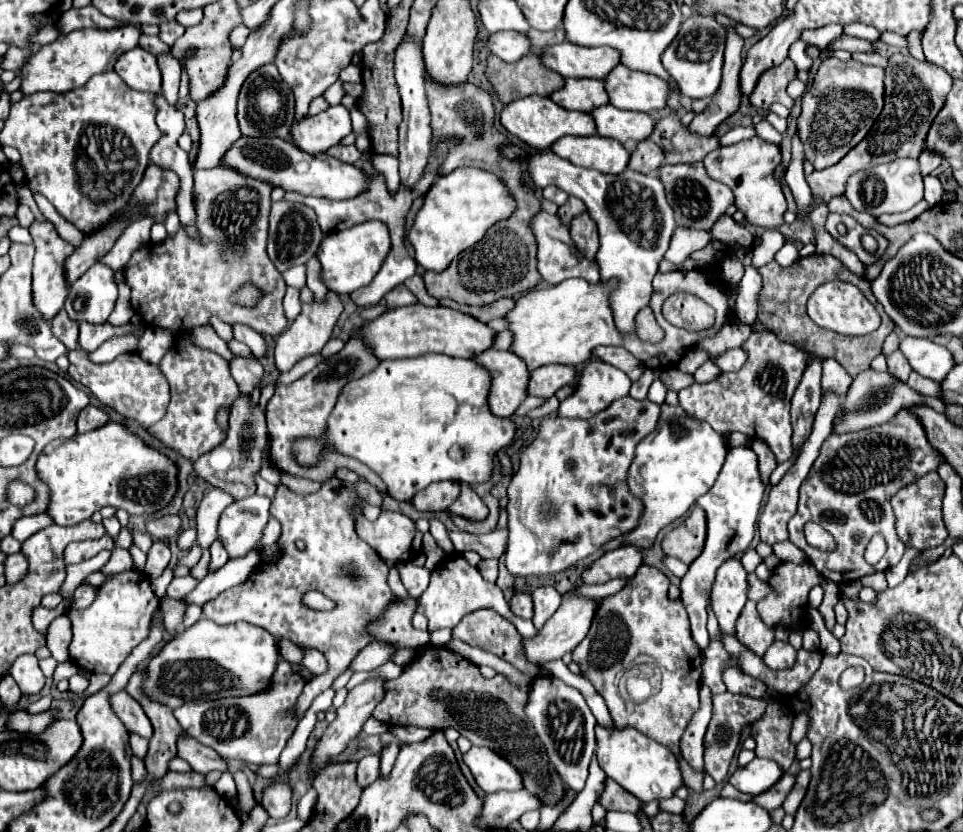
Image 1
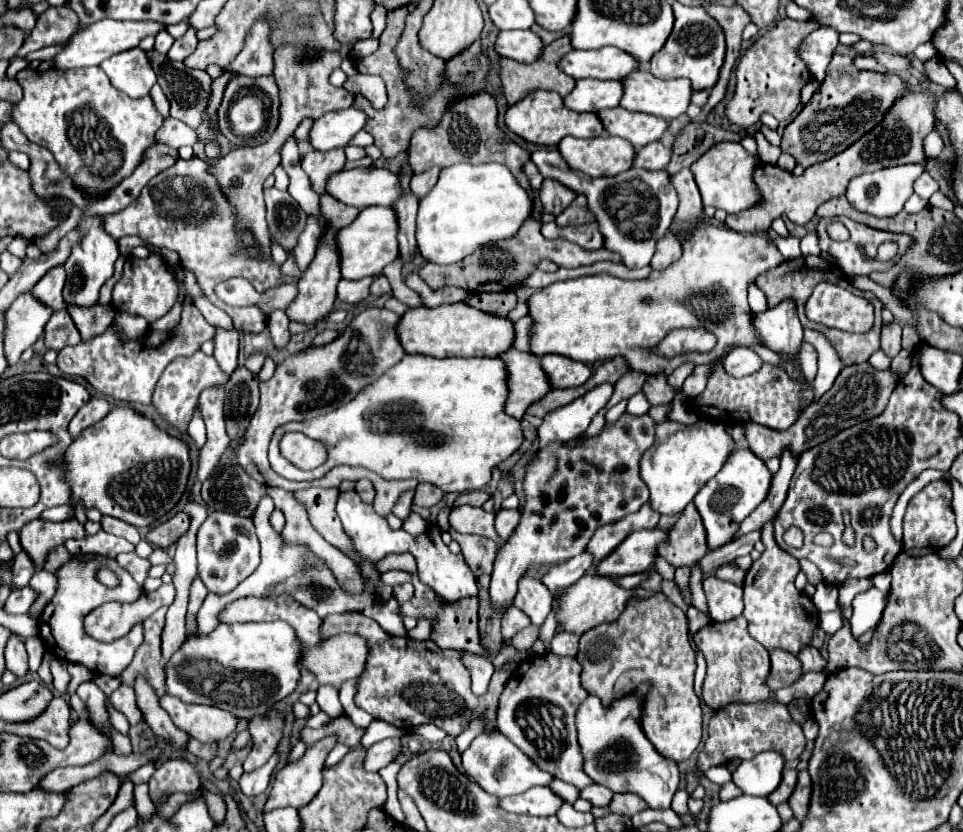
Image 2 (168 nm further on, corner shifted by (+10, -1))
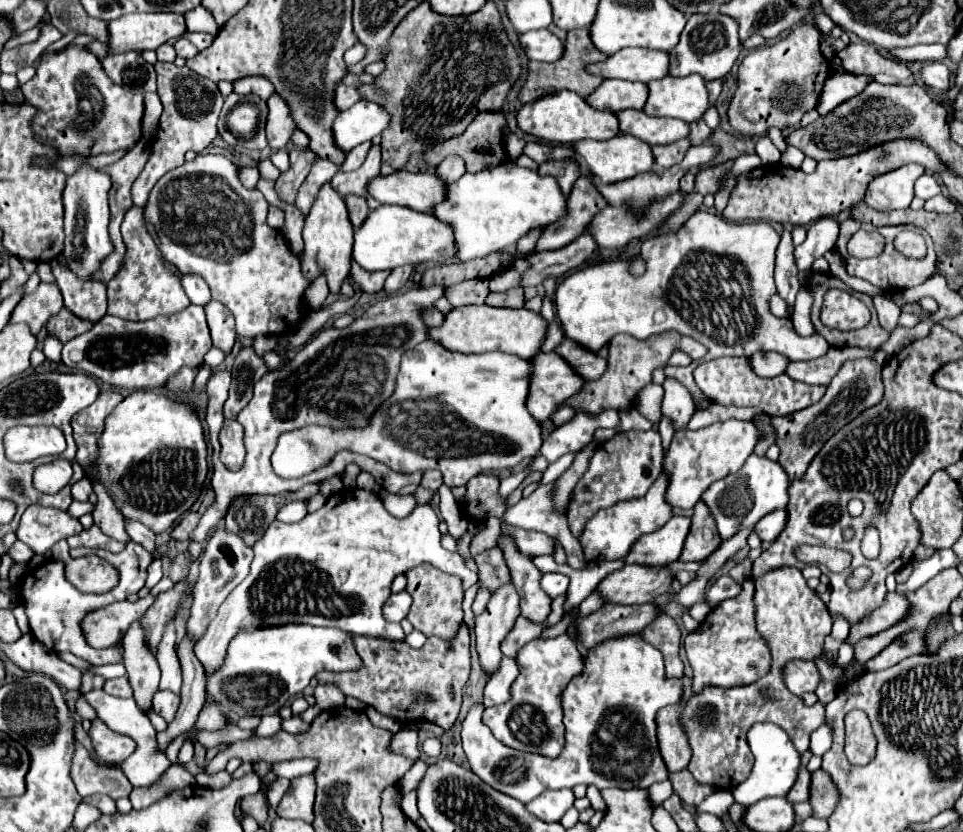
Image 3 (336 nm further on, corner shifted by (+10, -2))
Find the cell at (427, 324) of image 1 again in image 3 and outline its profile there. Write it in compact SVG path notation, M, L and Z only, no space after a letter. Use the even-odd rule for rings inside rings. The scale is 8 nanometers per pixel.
M487 304L481 306L463 306L455 308L445 316L441 328L431 328L429 336L435 342L447 346L449 350L463 354L479 354L479 352L509 352L519 358L531 360L543 346L547 336L549 322L533 310L527 308L493 308Z

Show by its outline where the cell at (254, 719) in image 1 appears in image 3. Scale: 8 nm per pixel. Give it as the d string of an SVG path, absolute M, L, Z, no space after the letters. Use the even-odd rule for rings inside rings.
M159 690L153 696L153 710L163 716L167 722L171 722L171 718L175 718L175 712L179 708L179 696L169 692L169 690Z

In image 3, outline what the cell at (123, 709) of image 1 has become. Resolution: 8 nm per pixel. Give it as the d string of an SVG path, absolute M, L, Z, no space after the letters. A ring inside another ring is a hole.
M123 676L123 678L113 678L113 680L107 680L103 690L107 694L113 694L113 696L119 696L119 698L131 698L133 696L133 690L131 690L131 684L129 680Z

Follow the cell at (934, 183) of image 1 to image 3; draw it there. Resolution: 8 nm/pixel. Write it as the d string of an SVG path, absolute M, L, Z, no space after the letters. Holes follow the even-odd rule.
M925 172L925 174L917 180L917 184L915 184L915 196L923 198L923 200L929 200L929 198L933 198L933 196L937 196L937 194L941 194L941 184L939 184L939 180L937 180L933 174Z

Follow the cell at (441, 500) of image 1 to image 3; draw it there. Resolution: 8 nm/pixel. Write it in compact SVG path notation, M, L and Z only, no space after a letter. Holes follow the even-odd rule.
M431 470L431 472L425 472L425 476L423 476L423 482L421 482L421 486L423 488L429 488L429 490L437 490L439 486L443 484L443 476L439 474L439 470Z

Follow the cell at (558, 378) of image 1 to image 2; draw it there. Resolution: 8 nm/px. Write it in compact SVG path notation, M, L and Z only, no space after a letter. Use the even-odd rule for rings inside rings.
M541 357L539 363L553 389L577 387L591 377L591 369L587 365L577 361L567 361L567 357Z

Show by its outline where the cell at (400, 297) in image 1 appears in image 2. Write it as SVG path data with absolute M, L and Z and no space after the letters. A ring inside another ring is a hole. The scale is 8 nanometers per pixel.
M379 275L373 285L371 285L371 295L373 297L383 297L383 295L391 295L391 285L387 281L385 275Z

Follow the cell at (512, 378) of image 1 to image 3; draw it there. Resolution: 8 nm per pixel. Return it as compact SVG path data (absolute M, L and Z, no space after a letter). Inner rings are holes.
M541 352L531 360L531 364L533 380L527 408L533 418L545 422L563 402L583 388L585 380L583 376L579 378L579 374L555 352Z

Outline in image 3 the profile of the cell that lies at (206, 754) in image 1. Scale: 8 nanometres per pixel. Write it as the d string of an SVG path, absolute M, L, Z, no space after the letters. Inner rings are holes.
M135 620L123 636L123 664L141 710L151 708L151 698L159 688L159 664L139 620Z

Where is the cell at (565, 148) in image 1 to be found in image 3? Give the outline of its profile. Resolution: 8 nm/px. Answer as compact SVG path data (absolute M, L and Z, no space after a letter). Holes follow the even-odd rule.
M619 134L611 140L599 142L599 140L581 140L577 144L573 144L575 154L581 156L581 160L587 162L587 166L591 168L593 176L601 182L601 184L615 184L627 178L633 178L637 174L645 174L653 170L655 158L651 152L651 146L639 138L633 138L629 134Z

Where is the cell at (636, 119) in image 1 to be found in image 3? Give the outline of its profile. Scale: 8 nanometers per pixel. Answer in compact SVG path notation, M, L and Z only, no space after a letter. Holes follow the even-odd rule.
M623 110L617 114L621 132L643 138L647 144L671 144L689 136L689 124L679 118L655 118L643 110Z

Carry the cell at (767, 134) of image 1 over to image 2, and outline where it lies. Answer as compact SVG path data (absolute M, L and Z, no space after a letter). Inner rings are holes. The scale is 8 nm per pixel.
M757 131L753 137L755 137L755 141L757 141L757 155L759 155L761 163L777 163L779 155L781 155L781 147L771 145L771 143L763 137L761 131Z

